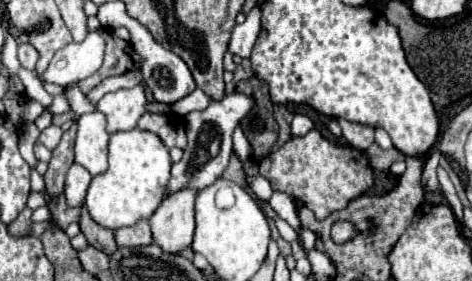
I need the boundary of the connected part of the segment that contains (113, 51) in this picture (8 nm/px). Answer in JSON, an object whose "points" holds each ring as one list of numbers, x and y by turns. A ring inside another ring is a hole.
{"points":[[100,27,98,33,106,41,106,57,102,67,88,79,78,81,78,87,84,95,88,95,98,83,102,83,110,75,122,75,132,69,140,69,140,55,132,49,132,45,120,37,116,37,112,31]]}

